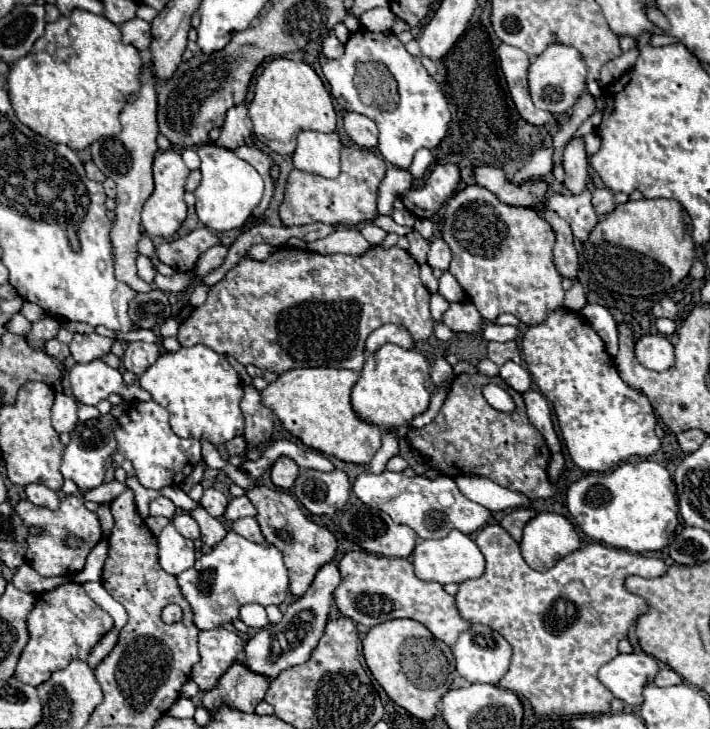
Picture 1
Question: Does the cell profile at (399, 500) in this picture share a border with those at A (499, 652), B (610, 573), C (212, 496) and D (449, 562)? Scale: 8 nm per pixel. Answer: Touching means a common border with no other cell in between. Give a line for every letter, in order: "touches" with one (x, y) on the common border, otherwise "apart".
A: apart
B: touches (482, 526)
C: apart
D: touches (448, 533)

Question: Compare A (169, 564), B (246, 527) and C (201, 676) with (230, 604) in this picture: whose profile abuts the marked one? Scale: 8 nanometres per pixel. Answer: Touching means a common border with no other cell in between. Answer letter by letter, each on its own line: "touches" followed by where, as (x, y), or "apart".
A: touches (186, 569)
B: touches (245, 537)
C: touches (211, 629)

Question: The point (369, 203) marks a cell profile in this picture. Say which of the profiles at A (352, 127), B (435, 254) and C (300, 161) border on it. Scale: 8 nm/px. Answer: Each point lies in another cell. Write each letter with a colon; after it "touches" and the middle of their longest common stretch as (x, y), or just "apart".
A: touches (363, 147)
B: apart
C: touches (322, 175)

